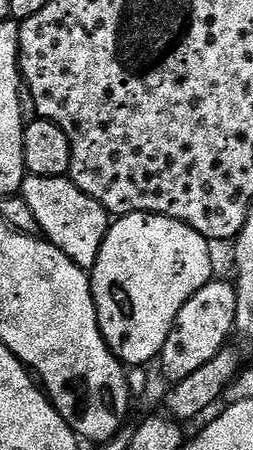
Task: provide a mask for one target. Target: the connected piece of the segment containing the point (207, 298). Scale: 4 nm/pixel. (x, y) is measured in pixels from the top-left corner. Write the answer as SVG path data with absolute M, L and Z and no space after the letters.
M220 278L209 281L199 294L191 294L187 298L187 306L179 310L179 318L175 318L175 326L167 338L159 357L161 372L169 379L169 382L185 380L199 366L207 366L215 354L230 343L229 335L234 335L237 326L237 289Z

